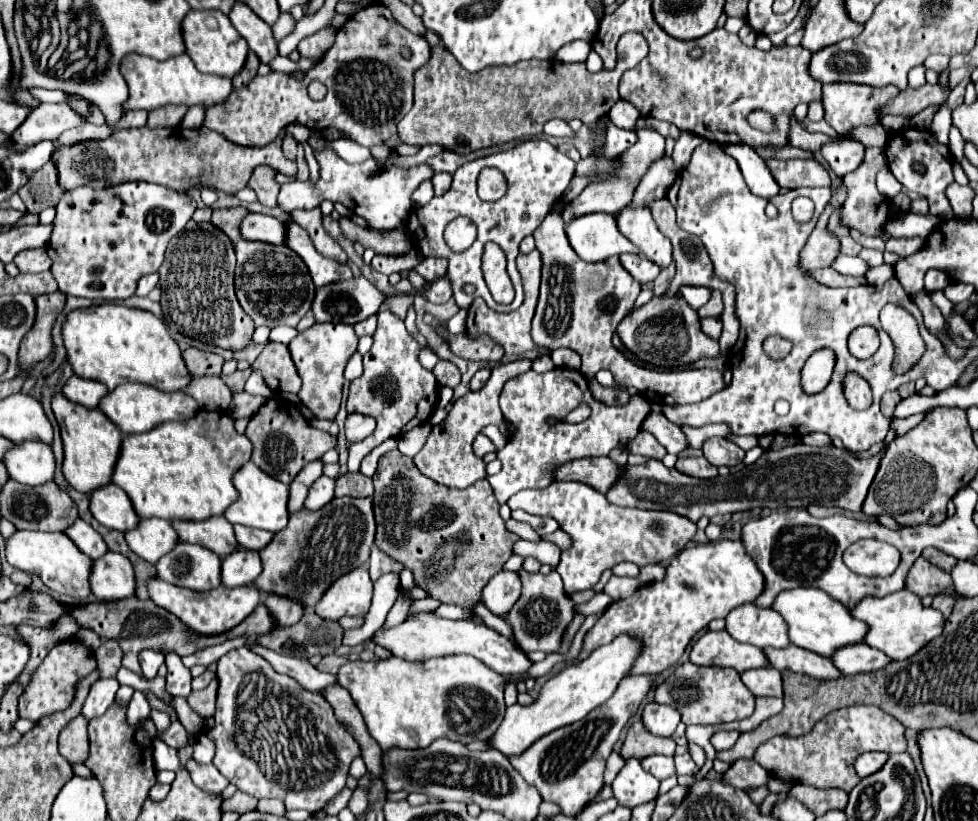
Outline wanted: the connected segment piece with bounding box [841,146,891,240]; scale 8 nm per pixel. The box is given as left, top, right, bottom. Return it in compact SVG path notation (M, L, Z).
M873 146L873 148L867 148L865 162L857 168L857 172L845 174L843 182L845 182L845 188L847 188L847 200L843 204L841 218L849 228L857 228L863 234L881 236L883 240L887 240L887 236L883 234L883 224L887 222L891 208L889 208L889 200L885 196L881 196L875 188L875 174L879 172L881 166L885 166L885 150Z

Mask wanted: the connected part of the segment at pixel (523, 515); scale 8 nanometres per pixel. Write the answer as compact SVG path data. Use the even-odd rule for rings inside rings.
M513 510L511 514L515 520L521 520L521 522L527 522L531 524L531 528L539 534L539 536L547 536L547 534L553 534L555 530L559 530L559 524L549 518L549 516L533 516L529 512L523 512L523 510Z

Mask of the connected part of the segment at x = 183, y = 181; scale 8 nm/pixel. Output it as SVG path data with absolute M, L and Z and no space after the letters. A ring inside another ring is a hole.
M127 128L111 134L105 140L85 140L69 148L55 146L51 158L57 168L57 182L63 190L73 190L85 184L89 184L89 188L109 188L109 184L145 180L177 192L187 192L197 184L203 184L233 196L247 186L253 168L259 164L271 166L285 176L297 174L297 164L281 154L281 140L283 130L277 140L265 148L241 148L207 128Z

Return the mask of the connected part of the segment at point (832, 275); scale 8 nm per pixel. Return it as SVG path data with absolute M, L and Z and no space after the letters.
M819 268L819 270L811 270L811 276L819 282L825 284L827 287L857 287L866 285L867 281L864 276L843 276L839 272L835 272L833 268Z

